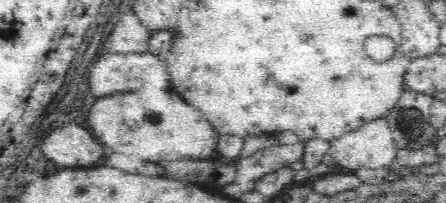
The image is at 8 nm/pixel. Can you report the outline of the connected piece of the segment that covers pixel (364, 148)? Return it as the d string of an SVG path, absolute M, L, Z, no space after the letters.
M385 116L335 137L329 143L328 152L335 163L351 171L359 168L392 170L398 150Z

